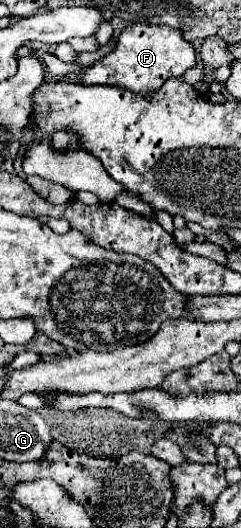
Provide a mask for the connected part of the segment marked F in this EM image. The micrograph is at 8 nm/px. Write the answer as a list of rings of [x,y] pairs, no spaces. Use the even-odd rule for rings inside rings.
[[[136,23],[126,27],[120,37],[116,49],[90,65],[80,77],[78,83],[82,85],[116,85],[128,89],[132,93],[148,95],[158,91],[162,83],[170,77],[182,77],[182,73],[196,65],[196,53],[192,43],[184,41],[182,33],[164,25],[144,25]]]

